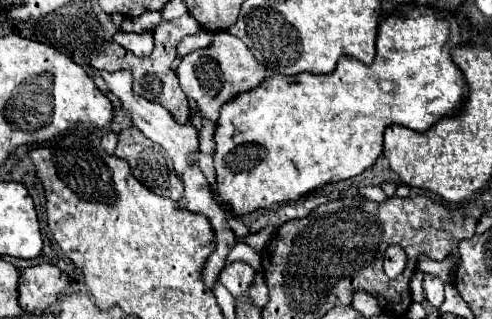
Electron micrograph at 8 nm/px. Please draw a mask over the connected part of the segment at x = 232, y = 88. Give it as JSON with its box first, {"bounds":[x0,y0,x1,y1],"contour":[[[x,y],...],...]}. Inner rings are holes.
{"bounds":[177,31,267,121],"contour":[[[227,31],[215,33],[209,47],[183,57],[181,65],[177,67],[177,77],[183,93],[189,99],[193,99],[199,105],[201,115],[211,121],[219,119],[219,109],[223,103],[231,101],[235,95],[243,91],[255,89],[265,79],[265,75],[267,75],[265,65],[257,63],[247,45]]]}

